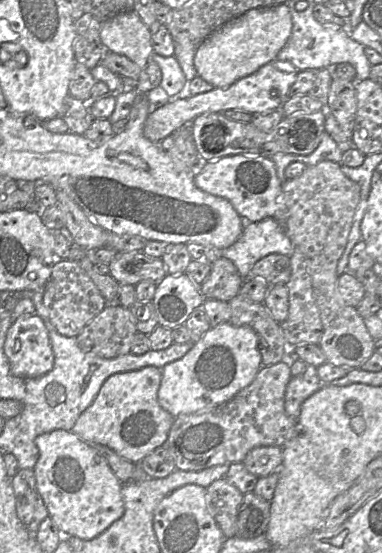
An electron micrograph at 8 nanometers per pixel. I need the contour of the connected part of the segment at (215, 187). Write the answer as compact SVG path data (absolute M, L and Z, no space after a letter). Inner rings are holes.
M238 154L202 162L195 172L194 183L206 193L227 199L235 211L249 222L271 217L283 226L288 217L282 183L270 157Z

